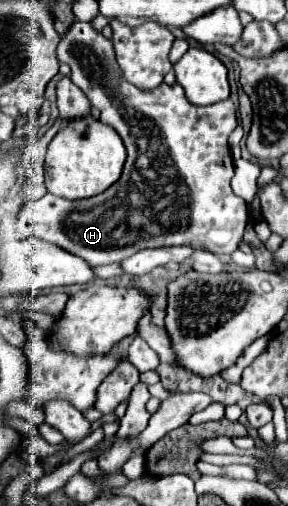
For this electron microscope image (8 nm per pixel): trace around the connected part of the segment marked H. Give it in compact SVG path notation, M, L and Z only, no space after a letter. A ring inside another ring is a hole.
M88 22L74 24L58 44L58 60L68 64L72 82L86 94L86 98L100 110L100 120L112 126L126 150L126 166L122 178L110 186L110 190L86 198L84 202L66 202L54 194L46 194L38 202L28 202L18 214L18 238L40 238L64 248L70 254L84 258L90 266L114 264L120 258L146 248L146 246L192 246L206 248L214 254L236 252L246 220L246 202L232 192L230 180L234 176L234 160L228 146L228 136L236 128L236 106L230 100L222 100L210 106L196 106L188 102L180 84L162 84L152 94L130 86L118 70L114 60L114 48L108 38L96 32Z

